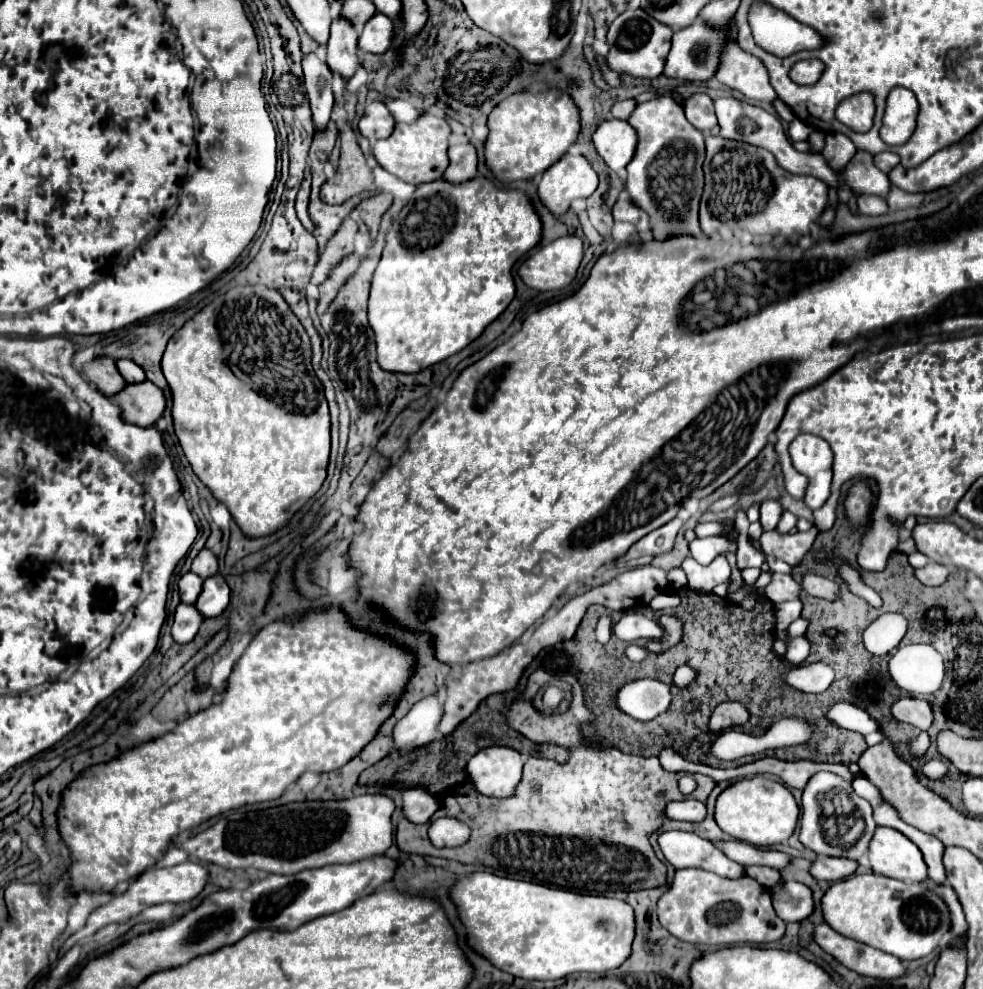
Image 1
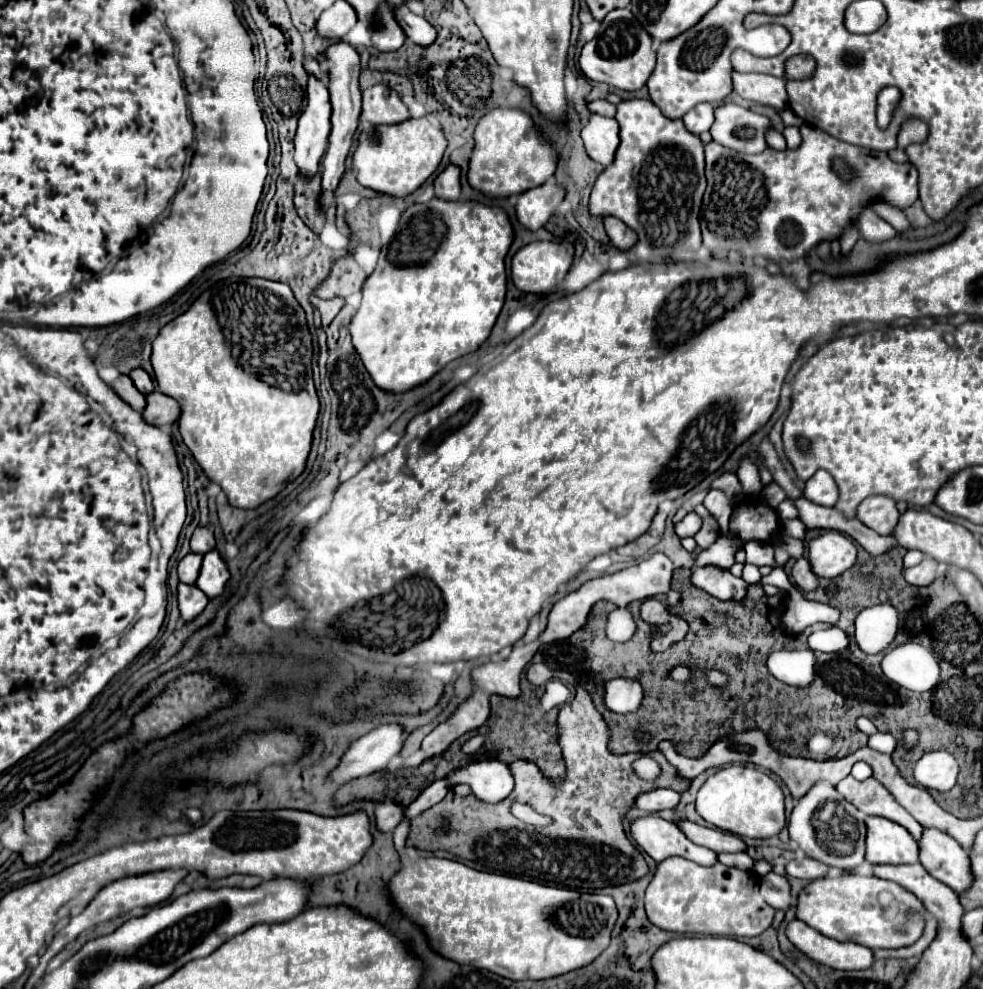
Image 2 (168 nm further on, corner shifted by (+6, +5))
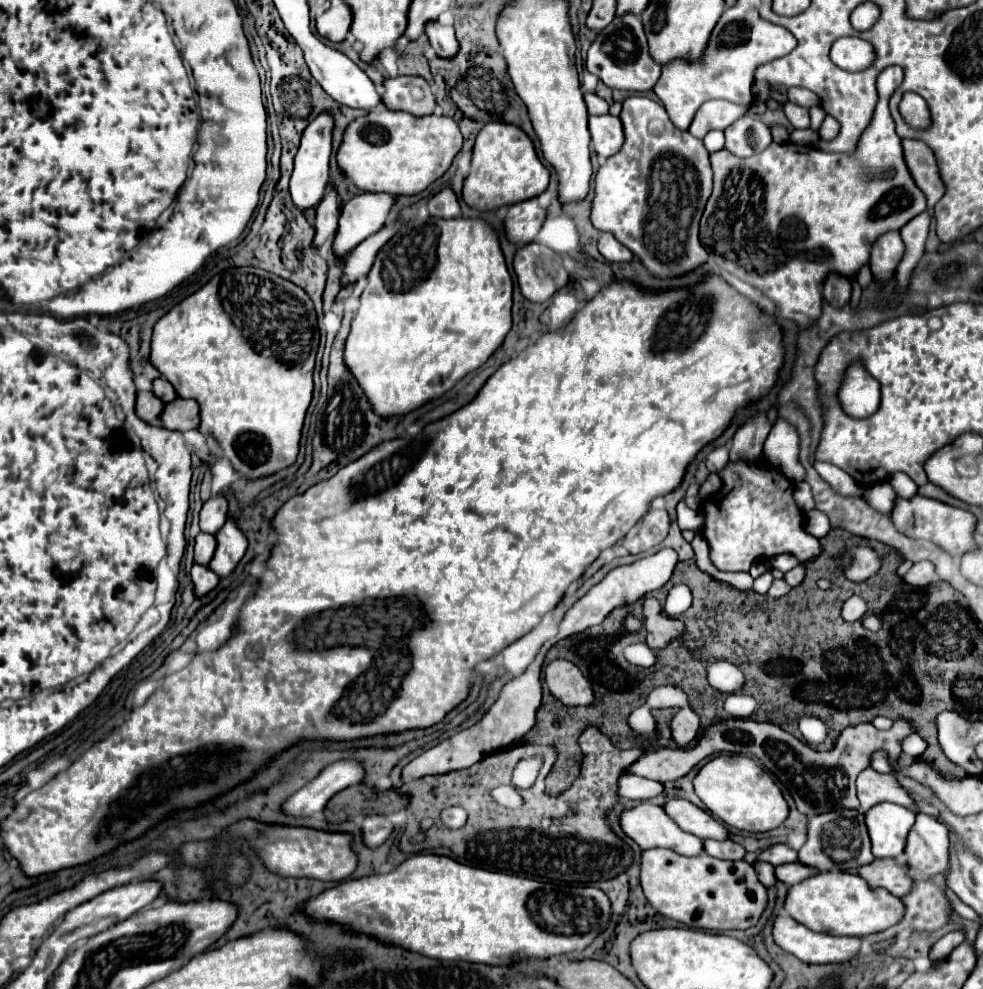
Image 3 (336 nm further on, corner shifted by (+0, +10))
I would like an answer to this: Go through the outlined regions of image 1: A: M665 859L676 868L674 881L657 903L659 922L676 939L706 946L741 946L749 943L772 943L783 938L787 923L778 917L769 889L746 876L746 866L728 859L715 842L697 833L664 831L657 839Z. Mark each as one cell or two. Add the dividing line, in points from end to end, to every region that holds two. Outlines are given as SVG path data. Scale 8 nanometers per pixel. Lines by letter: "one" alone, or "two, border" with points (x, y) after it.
A: two, border (677, 870), (679, 868), (697, 867), (728, 878), (745, 876)

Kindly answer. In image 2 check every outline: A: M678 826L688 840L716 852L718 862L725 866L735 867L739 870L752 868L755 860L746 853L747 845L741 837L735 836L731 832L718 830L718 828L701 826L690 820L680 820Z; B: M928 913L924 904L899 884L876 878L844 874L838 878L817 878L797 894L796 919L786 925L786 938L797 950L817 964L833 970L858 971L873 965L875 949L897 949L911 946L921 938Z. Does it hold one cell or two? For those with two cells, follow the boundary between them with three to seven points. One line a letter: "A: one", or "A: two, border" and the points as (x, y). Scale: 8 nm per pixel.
A: two, border (744, 851), (720, 852), (716, 854)
B: two, border (796, 919), (809, 924), (823, 935), (841, 941), (848, 940), (861, 943), (873, 950)

